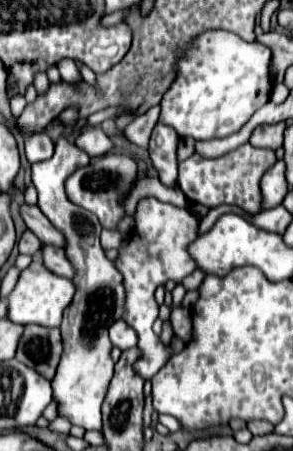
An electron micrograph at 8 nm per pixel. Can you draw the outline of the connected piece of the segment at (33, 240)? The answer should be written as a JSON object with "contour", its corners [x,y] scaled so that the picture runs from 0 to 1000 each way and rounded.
{"contour":[[[85,510],[78,523],[72,523],[72,532],[65,532],[65,559],[113,568],[113,563],[133,554],[133,545],[140,545],[140,541],[133,541],[133,528],[113,523],[99,510]]]}

